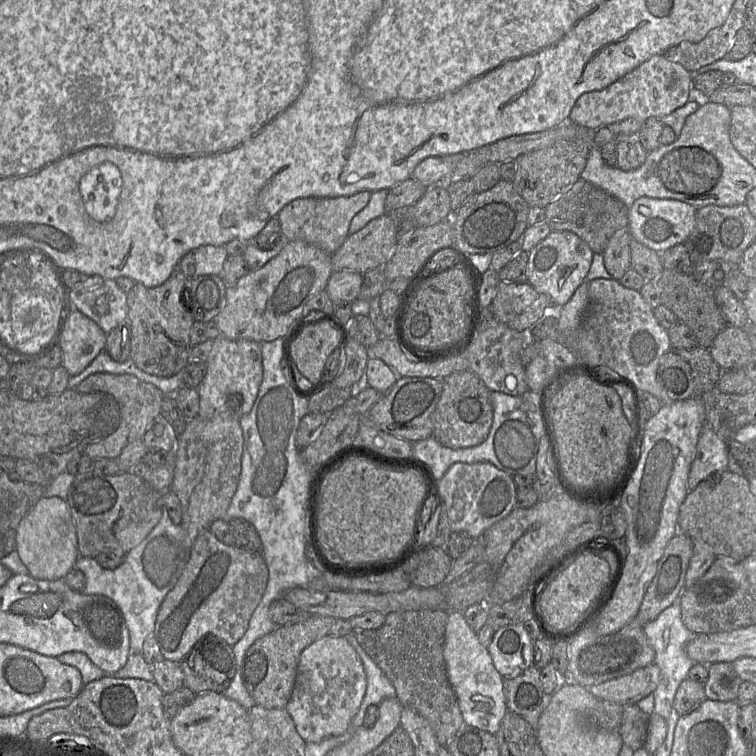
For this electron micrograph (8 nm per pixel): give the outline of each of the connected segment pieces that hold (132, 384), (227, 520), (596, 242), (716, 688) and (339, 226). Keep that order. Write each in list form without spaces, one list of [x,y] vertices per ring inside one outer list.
[[[94,373],[84,379],[76,390],[80,393],[107,393],[117,401],[121,411],[118,429],[106,439],[89,445],[84,454],[92,459],[117,459],[122,450],[131,442],[143,440],[147,430],[160,416],[165,395],[152,383],[143,381],[130,374]]]
[[[223,517],[214,520],[208,529],[228,546],[256,551],[262,555],[262,542],[255,527],[241,518]]]
[[[579,179],[573,186],[545,207],[545,222],[552,231],[569,231],[583,240],[594,253],[604,252],[610,238],[623,228],[628,228],[629,208],[604,189]]]
[[[716,662],[708,665],[708,678],[704,683],[706,697],[710,700],[736,701],[739,686],[743,682],[732,663]]]
[[[361,191],[351,196],[335,198],[298,198],[284,206],[277,217],[281,231],[289,241],[304,241],[334,254],[348,237],[353,217],[369,202],[372,192]]]

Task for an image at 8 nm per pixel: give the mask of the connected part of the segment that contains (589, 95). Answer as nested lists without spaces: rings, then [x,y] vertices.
[[[654,55],[609,86],[583,93],[575,102],[569,118],[574,123],[597,130],[602,126],[635,118],[645,121],[672,113],[694,97],[693,73],[663,55]]]

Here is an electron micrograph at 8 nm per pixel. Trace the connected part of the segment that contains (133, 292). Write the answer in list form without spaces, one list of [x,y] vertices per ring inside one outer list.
[[[176,267],[162,285],[146,287],[142,283],[135,283],[127,293],[130,359],[148,374],[171,377],[181,372],[191,361],[190,332],[195,320],[187,304],[187,282],[188,278]]]

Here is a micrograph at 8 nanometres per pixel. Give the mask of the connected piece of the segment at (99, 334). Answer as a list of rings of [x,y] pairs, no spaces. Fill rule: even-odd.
[[[71,307],[59,343],[62,366],[70,376],[83,372],[106,349],[107,333],[92,319]]]

